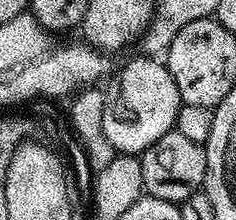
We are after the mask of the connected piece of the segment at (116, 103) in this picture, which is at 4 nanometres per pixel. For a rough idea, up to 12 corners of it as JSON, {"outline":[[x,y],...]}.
{"outline":[[130,59],[105,88],[104,133],[141,156],[183,102],[165,62]]}

